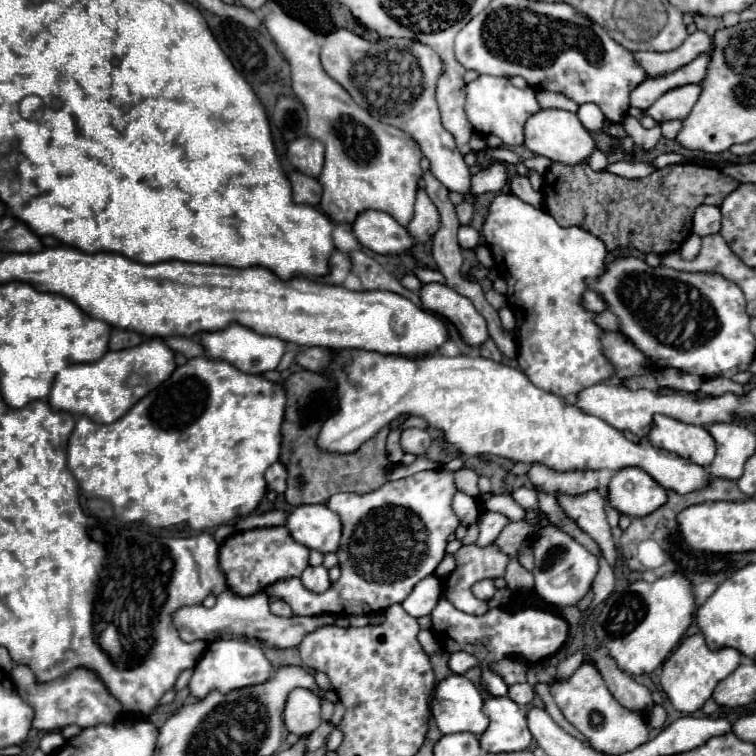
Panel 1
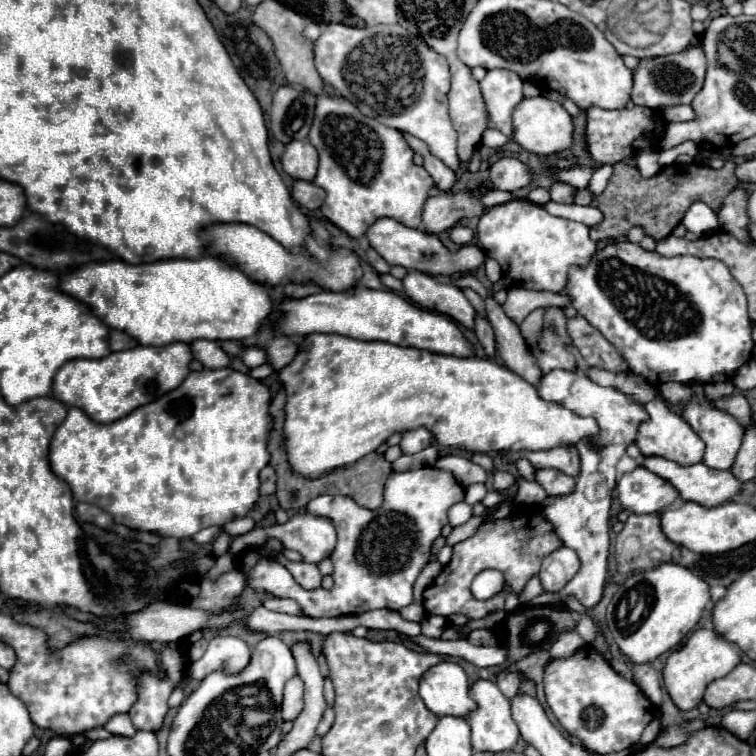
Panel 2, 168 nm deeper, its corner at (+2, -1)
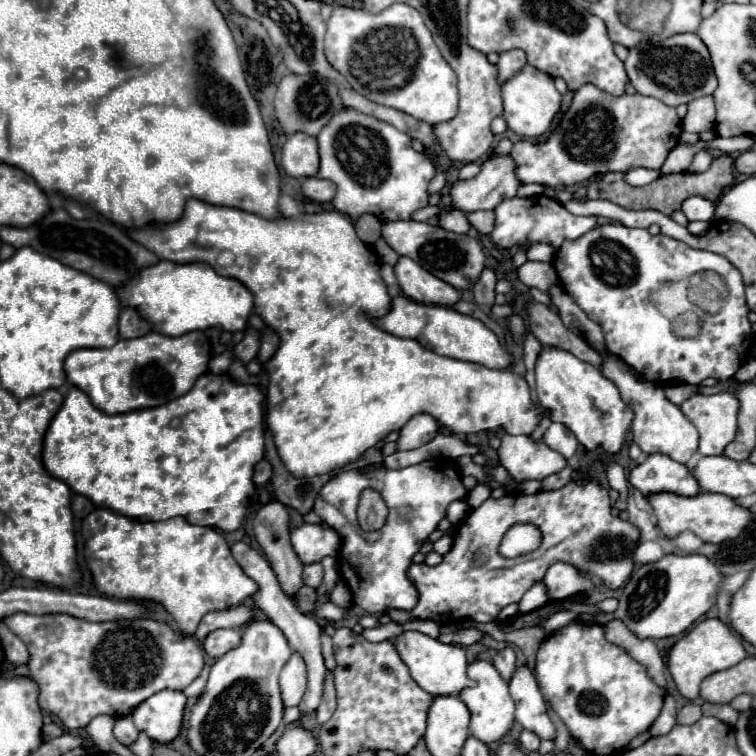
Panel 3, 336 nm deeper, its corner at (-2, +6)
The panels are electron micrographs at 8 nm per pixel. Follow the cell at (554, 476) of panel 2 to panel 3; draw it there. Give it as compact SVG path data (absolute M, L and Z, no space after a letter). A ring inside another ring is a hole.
M498 432L502 446L498 448L500 464L516 480L544 480L566 468L566 458L550 450L542 440L532 442L530 436L508 436Z

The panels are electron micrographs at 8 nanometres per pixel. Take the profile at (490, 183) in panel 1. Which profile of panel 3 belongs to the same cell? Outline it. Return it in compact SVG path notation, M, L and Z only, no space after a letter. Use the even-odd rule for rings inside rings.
M584 84L584 88L574 92L572 106L548 142L516 142L510 156L516 164L514 174L520 184L572 186L592 180L598 172L622 172L634 166L660 168L668 152L678 144L680 132L682 122L676 108L640 94L608 96L594 84Z

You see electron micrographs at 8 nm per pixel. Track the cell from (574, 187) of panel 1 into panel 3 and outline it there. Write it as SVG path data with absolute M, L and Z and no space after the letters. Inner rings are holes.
M720 156L712 162L712 166L706 172L678 172L678 174L668 174L668 176L660 176L656 178L652 184L648 186L640 186L634 188L624 180L626 172L610 172L610 176L604 176L602 184L598 184L598 198L606 198L626 210L658 210L666 216L670 216L672 212L682 208L682 202L690 196L704 196L712 202L718 202L722 192L730 186L734 186L734 158L732 156Z

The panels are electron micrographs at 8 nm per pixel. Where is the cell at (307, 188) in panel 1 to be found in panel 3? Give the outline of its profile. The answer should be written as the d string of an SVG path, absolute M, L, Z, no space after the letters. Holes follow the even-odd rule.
M304 178L302 180L302 194L314 202L330 202L336 192L336 186L330 180L322 178Z

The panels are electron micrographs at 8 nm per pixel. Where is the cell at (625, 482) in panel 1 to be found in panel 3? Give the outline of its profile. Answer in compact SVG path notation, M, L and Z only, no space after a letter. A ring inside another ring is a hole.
M650 454L630 472L628 482L644 498L658 492L672 492L678 496L696 496L700 492L700 486L690 470L664 454Z

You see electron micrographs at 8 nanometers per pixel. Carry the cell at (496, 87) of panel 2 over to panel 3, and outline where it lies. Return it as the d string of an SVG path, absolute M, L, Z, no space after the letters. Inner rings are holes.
M502 52L500 60L496 64L496 68L498 68L498 84L504 84L506 80L510 80L518 72L522 72L524 66L526 66L524 52Z

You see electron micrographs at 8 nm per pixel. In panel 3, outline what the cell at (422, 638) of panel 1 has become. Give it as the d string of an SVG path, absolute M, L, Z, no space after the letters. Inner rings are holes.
M234 606L234 608L222 610L222 612L210 612L200 622L194 638L198 642L202 642L210 632L214 632L218 628L240 628L240 626L252 622L254 614L256 614L256 608L248 608L248 606Z

